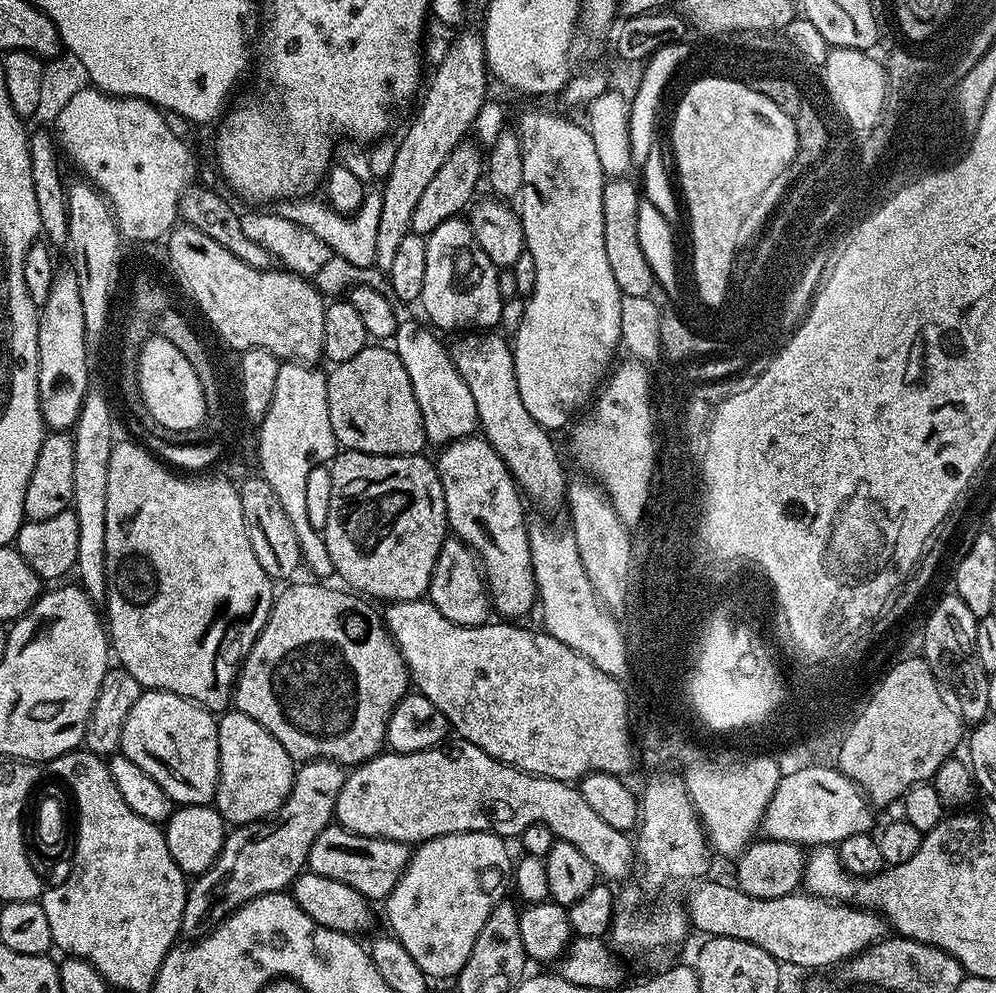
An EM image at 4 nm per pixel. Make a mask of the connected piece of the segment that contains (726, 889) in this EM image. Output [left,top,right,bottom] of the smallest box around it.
[686,880,886,970]

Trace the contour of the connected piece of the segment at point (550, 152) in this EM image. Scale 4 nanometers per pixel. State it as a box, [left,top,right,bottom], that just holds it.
[512,108,623,430]

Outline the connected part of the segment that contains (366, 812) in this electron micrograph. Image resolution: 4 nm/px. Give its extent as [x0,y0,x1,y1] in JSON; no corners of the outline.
[335,746,636,882]

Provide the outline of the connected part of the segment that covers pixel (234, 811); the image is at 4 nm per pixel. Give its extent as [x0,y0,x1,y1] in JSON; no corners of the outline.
[214,710,296,826]

